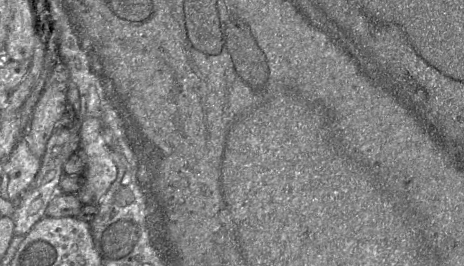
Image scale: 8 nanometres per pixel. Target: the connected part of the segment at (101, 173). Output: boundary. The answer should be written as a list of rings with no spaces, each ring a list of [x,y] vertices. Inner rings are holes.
[[[85,117],[80,129],[80,149],[87,157],[85,183],[76,194],[84,205],[98,205],[118,175],[117,165],[103,135],[99,119]]]

